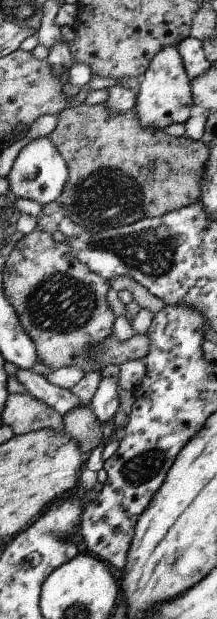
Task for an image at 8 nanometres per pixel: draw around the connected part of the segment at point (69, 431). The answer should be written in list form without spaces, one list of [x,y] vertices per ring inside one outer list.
[[[84,404],[68,411],[63,415],[62,420],[64,434],[68,437],[72,437],[77,442],[78,450],[85,458],[90,454],[93,448],[96,448],[96,446],[100,444],[100,442],[106,444],[108,441],[116,437],[117,433],[126,426],[126,424],[124,424],[122,427],[114,429],[107,440],[103,441],[103,429],[101,428],[101,424],[96,420],[96,417],[90,408]]]

